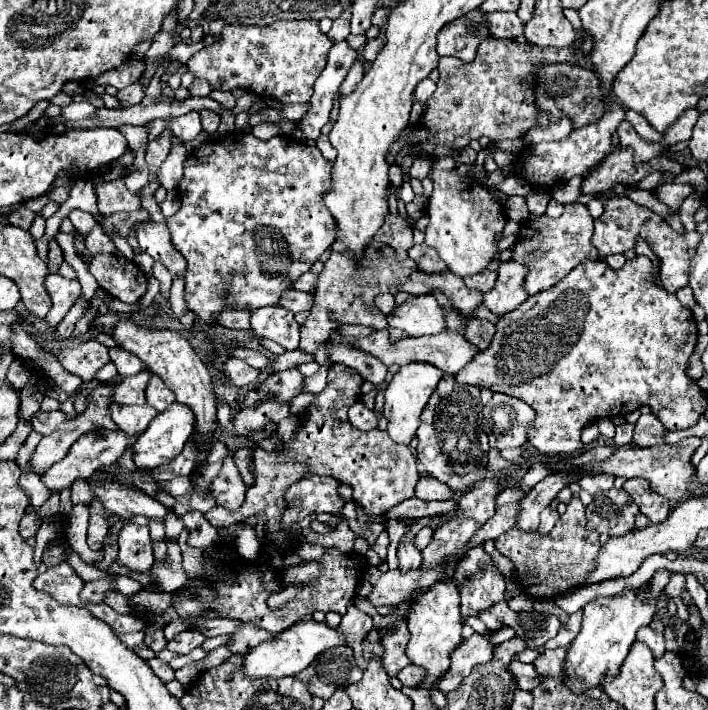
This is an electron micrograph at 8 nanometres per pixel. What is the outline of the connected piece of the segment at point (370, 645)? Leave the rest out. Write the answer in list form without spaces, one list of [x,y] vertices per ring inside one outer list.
[[[375,628],[369,632],[369,636],[367,636],[367,640],[363,642],[363,646],[365,646],[365,656],[367,656],[367,658],[369,658],[369,656],[381,658],[383,648],[381,648],[381,644],[379,644],[379,634],[377,634]]]

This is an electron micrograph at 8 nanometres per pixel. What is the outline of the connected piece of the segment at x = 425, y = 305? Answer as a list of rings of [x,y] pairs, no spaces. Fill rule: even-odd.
[[[431,294],[409,298],[405,304],[399,304],[389,316],[389,326],[401,328],[407,334],[439,334],[445,330],[443,310]]]

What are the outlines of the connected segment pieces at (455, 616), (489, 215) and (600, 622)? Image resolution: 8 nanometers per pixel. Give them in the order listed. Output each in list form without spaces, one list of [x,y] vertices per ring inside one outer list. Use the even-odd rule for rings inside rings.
[[[437,582],[415,606],[411,606],[409,614],[409,632],[411,640],[407,644],[407,656],[413,664],[421,666],[427,672],[427,678],[421,686],[433,688],[433,684],[449,670],[449,654],[461,644],[461,614],[459,614],[459,582]]]
[[[429,170],[427,176],[433,180],[433,194],[427,202],[429,224],[425,230],[425,244],[439,252],[451,272],[459,276],[479,274],[497,256],[495,238],[501,236],[507,222],[503,220],[505,212],[499,210],[499,220],[495,220],[495,200],[489,188],[475,178],[459,176],[455,170]]]
[[[657,570],[651,576],[651,580],[641,584],[639,590],[623,590],[621,594],[615,594],[611,598],[599,596],[583,608],[581,632],[571,642],[569,654],[567,654],[567,664],[565,664],[565,676],[567,676],[565,684],[573,692],[583,694],[589,688],[599,686],[603,682],[601,680],[603,676],[607,676],[607,680],[613,680],[615,674],[619,674],[619,668],[625,662],[627,652],[629,652],[631,644],[635,642],[637,630],[641,626],[651,624],[659,596],[663,594],[663,588],[669,584],[669,576],[671,576],[671,572]],[[643,588],[649,588],[649,598],[639,596],[639,592]]]

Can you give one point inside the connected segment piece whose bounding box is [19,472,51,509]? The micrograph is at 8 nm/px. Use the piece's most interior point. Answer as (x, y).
(30, 483)

